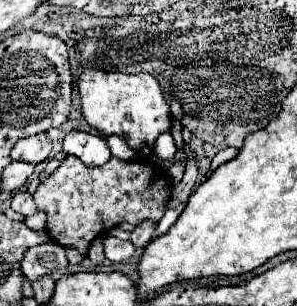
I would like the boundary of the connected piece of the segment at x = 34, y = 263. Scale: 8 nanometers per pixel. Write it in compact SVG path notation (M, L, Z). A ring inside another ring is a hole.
M53 241L35 245L25 251L21 259L21 269L27 279L39 279L41 275L51 275L55 281L67 273L65 249Z

